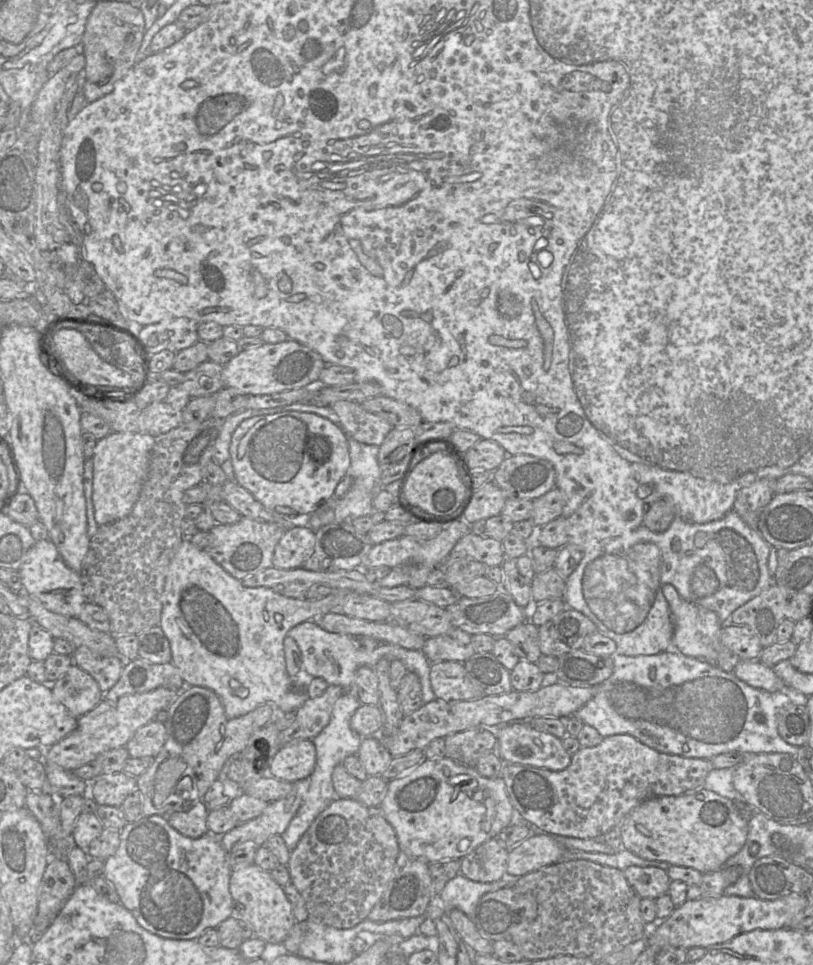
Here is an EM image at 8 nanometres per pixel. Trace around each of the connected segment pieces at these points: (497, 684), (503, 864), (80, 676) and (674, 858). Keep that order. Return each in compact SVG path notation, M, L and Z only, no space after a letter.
M491 652L476 653L463 664L469 676L483 688L485 696L513 690L511 672Z
M491 838L461 859L460 874L476 882L490 883L507 875L509 849Z
M75 664L50 686L54 697L76 718L91 711L103 699L95 679Z
M703 788L703 789L695 789L695 790L699 790L699 791L696 793L685 793L685 794L678 795L678 796L652 797L652 798L645 800L644 802L639 804L637 807L632 809L623 818L620 825L618 826L620 834L621 834L621 839L622 839L622 848L647 860L667 862L672 866L690 867L690 868L698 870L702 874L713 872L713 871L720 869L729 858L736 855L744 846L746 839L747 839L747 835L748 835L749 818L745 817L741 813L735 801L729 798L726 798L724 796L721 796L708 789Z

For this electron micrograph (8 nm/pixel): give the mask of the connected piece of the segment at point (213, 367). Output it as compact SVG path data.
M207 360L185 372L184 381L179 386L191 398L214 395L224 387L222 370L222 365Z

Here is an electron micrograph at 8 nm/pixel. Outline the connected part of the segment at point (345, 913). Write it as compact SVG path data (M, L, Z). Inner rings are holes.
M337 799L331 802L331 804L316 817L308 830L303 834L297 846L291 851L287 866L291 877L291 883L302 895L310 919L318 920L325 925L337 929L349 929L367 919L368 914L383 895L392 877L399 852L400 848L396 832L390 823L386 820L380 807L369 807L360 803L356 799Z

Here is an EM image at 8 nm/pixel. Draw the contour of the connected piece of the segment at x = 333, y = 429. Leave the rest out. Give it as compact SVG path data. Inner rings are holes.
M285 411L248 418L232 435L230 459L235 480L269 511L297 516L312 514L331 502L339 482L350 467L348 436L341 426L311 412Z

